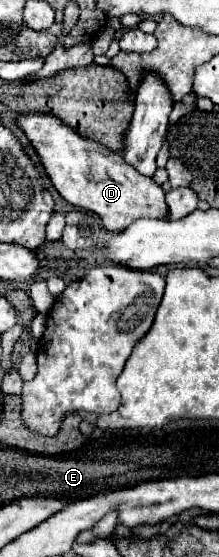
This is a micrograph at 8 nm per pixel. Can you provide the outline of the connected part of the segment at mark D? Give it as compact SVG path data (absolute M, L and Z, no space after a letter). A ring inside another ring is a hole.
M24 113L16 115L16 125L26 133L28 141L36 149L46 175L54 189L72 205L94 211L104 221L104 227L112 233L120 233L132 221L140 217L166 219L166 201L160 185L150 177L142 177L132 165L128 165L120 153L114 153L90 141L70 129L64 121L50 113Z

